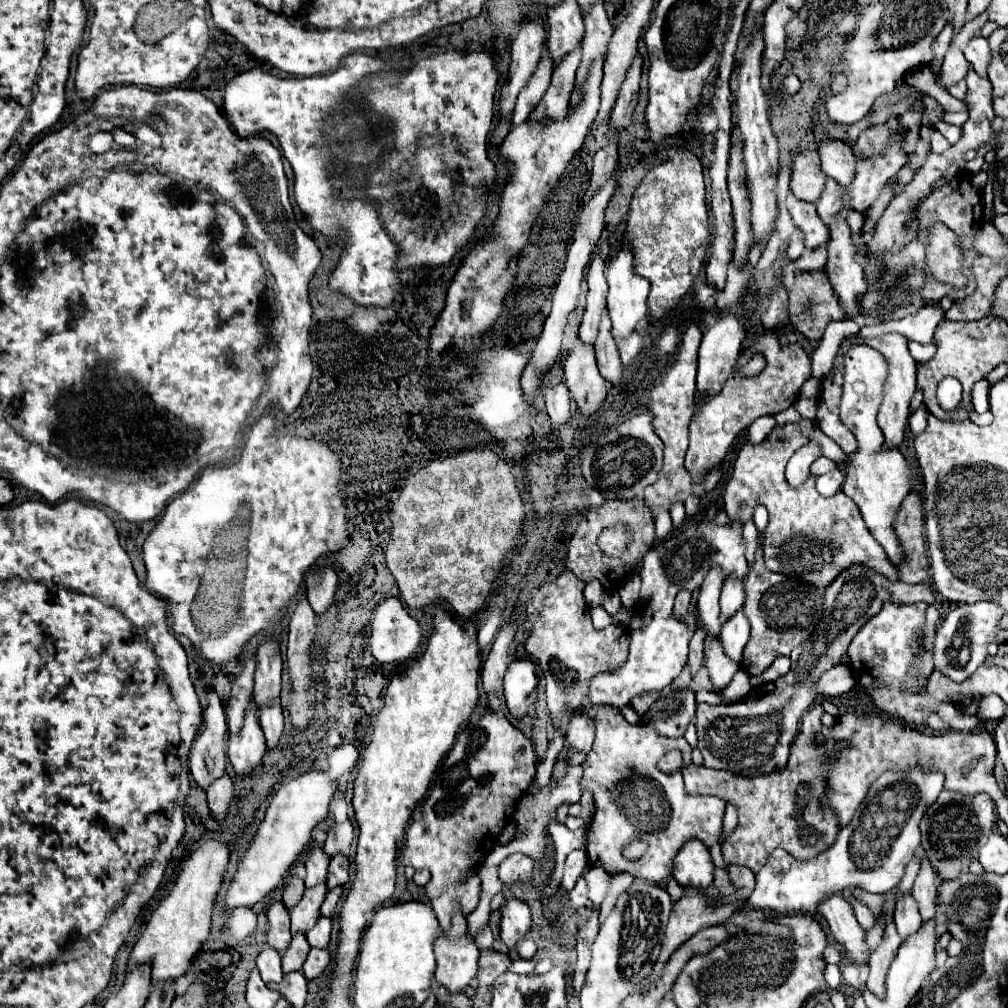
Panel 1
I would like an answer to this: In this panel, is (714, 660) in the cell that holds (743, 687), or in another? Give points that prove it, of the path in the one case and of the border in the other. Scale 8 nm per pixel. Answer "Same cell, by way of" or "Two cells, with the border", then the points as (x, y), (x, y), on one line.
Two cells, with the border (718, 691), (723, 690), (723, 688), (726, 688), (731, 683), (731, 680), (734, 678), (734, 675), (737, 673), (737, 670), (739, 670), (739, 666)

